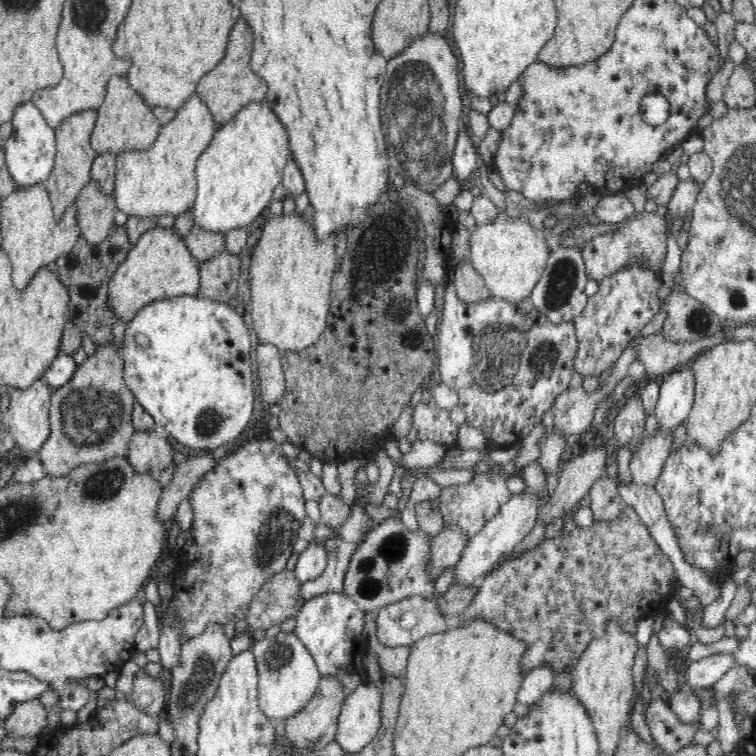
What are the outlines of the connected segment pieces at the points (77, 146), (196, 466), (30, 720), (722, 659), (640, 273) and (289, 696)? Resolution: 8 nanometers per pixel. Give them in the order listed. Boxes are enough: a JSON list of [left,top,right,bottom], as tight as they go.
[[44,108,97,218],[157,452,216,522],[4,699,49,740],[680,654,736,689],[573,269,661,377],[253,631,321,721]]

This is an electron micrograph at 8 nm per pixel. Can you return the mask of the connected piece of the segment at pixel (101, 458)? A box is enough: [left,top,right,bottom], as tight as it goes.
[36,346,135,476]

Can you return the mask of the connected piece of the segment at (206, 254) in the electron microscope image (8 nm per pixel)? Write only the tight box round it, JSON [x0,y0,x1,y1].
[186,223,226,264]

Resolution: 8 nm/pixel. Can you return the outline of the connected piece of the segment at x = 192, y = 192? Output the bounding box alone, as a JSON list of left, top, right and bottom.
[114,91,217,218]

